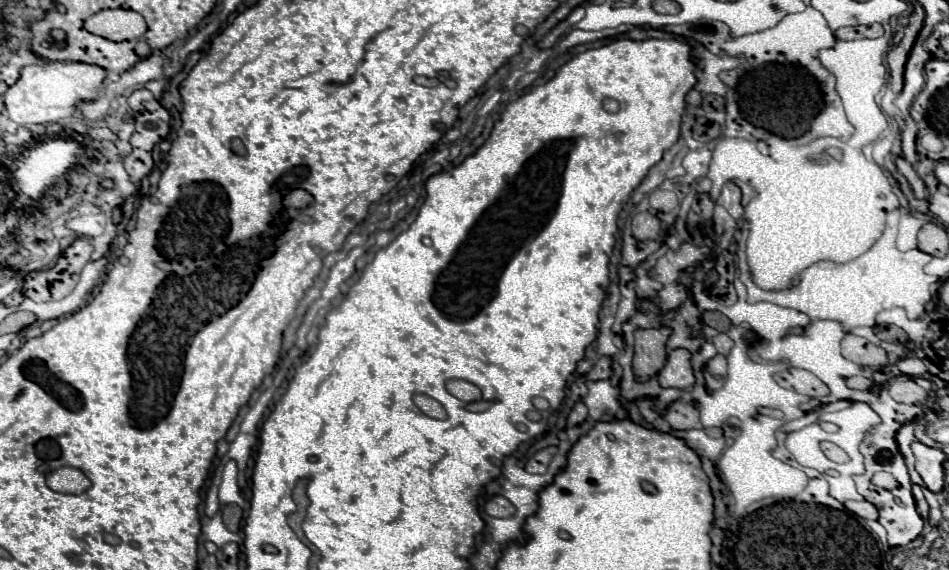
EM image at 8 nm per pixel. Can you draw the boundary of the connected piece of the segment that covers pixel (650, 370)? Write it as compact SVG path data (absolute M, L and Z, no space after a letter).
M660 325L660 329L638 329L636 351L634 351L634 373L640 381L654 377L666 363L666 341L672 329L668 325Z

